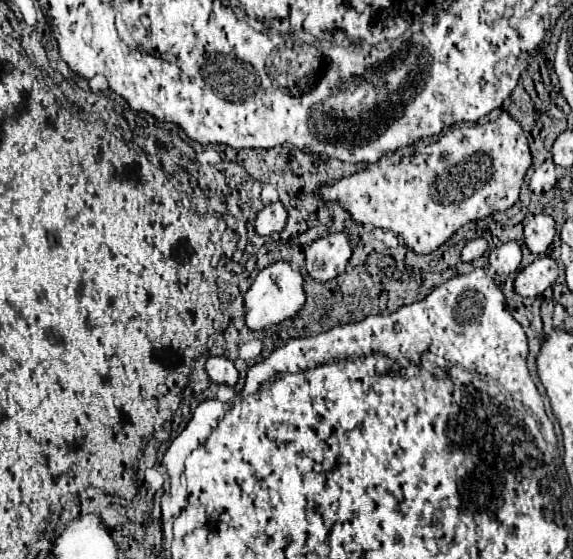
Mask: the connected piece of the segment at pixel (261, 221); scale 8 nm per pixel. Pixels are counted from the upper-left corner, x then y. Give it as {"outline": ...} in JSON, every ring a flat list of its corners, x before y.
{"outline":[[273,202,265,206,255,218,255,232,259,236,271,236,273,232,281,232,287,222,287,210,281,202]]}

